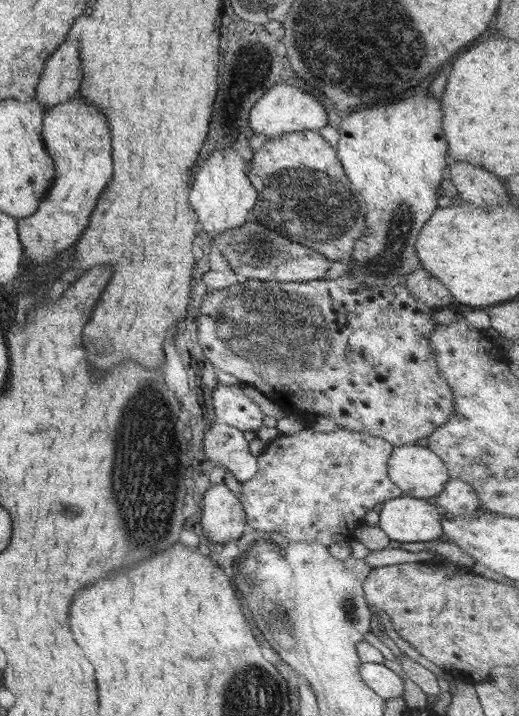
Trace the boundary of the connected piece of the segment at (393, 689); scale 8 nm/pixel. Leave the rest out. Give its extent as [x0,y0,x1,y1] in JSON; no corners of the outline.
[360,662,404,700]

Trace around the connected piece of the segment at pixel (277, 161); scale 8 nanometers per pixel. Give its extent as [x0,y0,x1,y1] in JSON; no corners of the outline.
[248,130,366,261]

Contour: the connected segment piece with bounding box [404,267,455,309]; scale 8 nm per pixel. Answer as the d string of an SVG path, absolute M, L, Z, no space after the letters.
M424 267L408 273L404 278L404 284L412 296L429 307L441 309L455 303L446 286L436 277L432 277Z

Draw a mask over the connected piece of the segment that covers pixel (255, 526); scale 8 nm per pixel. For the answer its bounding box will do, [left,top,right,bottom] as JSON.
[238,426,403,547]

